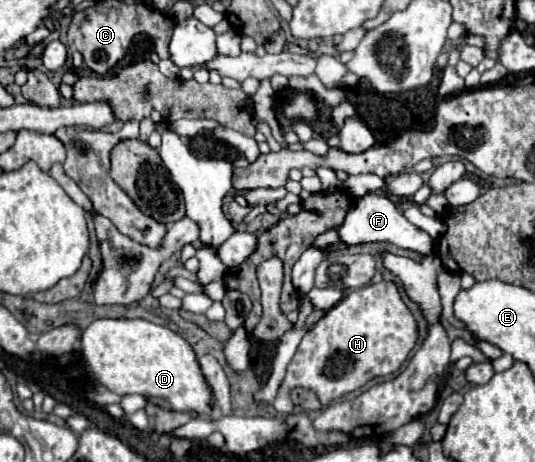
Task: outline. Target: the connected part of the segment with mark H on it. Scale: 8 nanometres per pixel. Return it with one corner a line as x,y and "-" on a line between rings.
394,281
366,285
362,289
350,291
308,329
288,365
282,389
312,389
320,403
328,405
330,401
360,389
374,377
396,373
406,361
408,353
414,349
416,341
418,323
402,301
398,285

